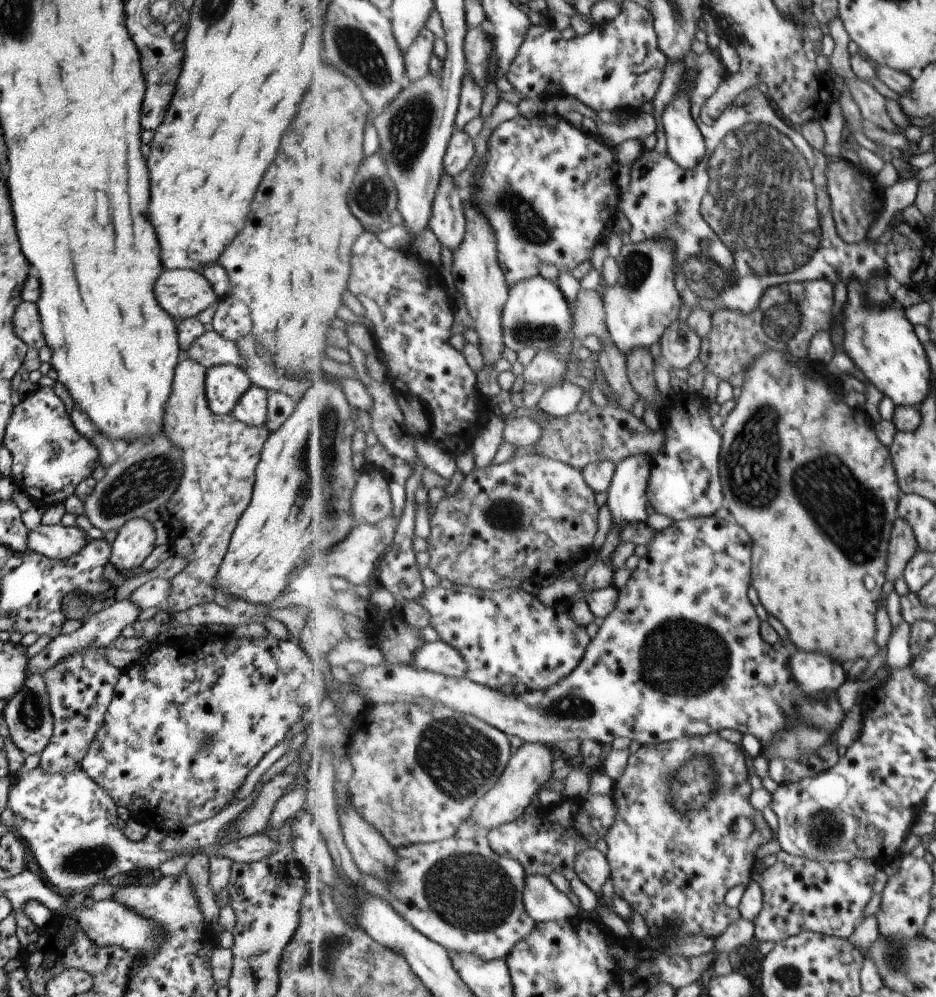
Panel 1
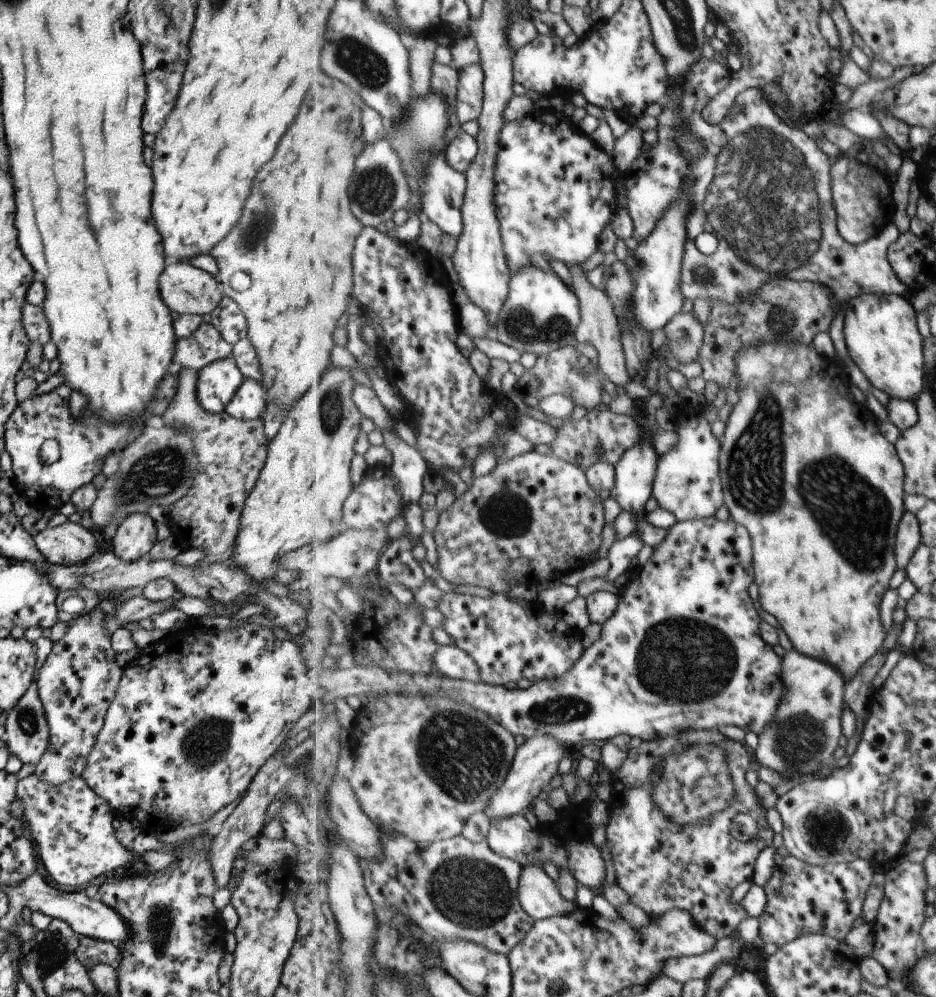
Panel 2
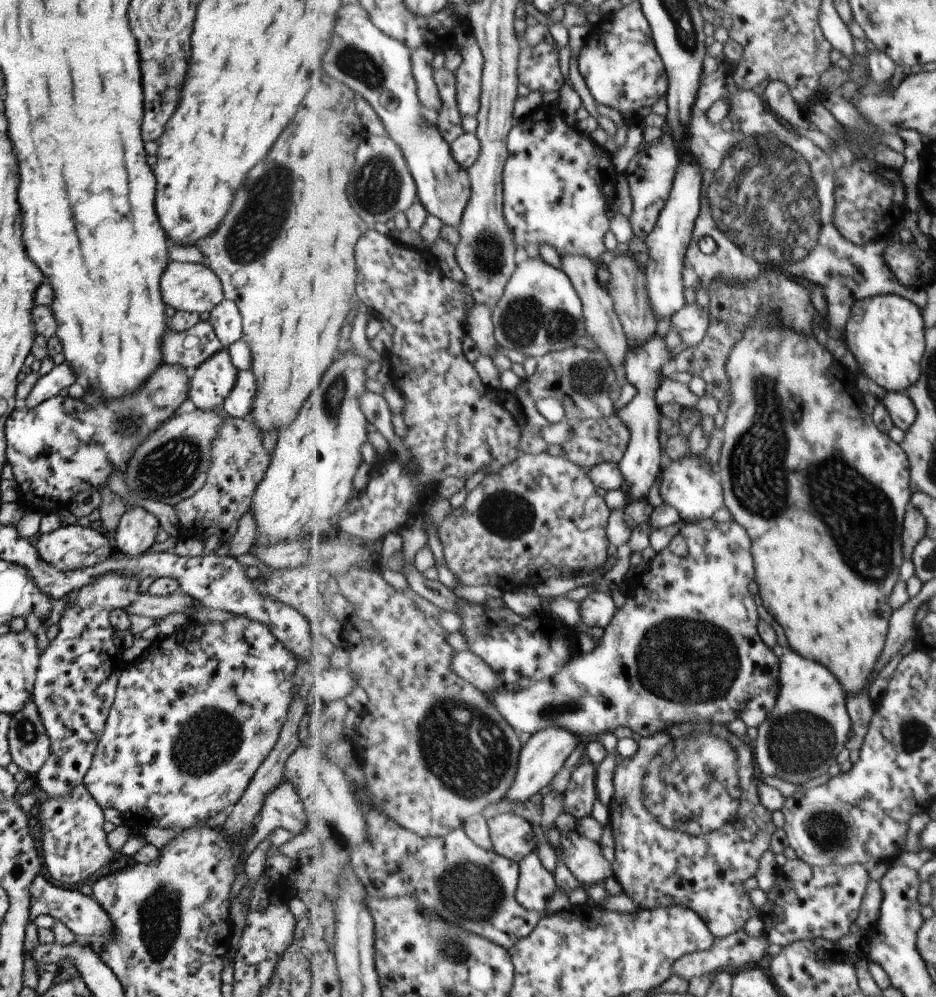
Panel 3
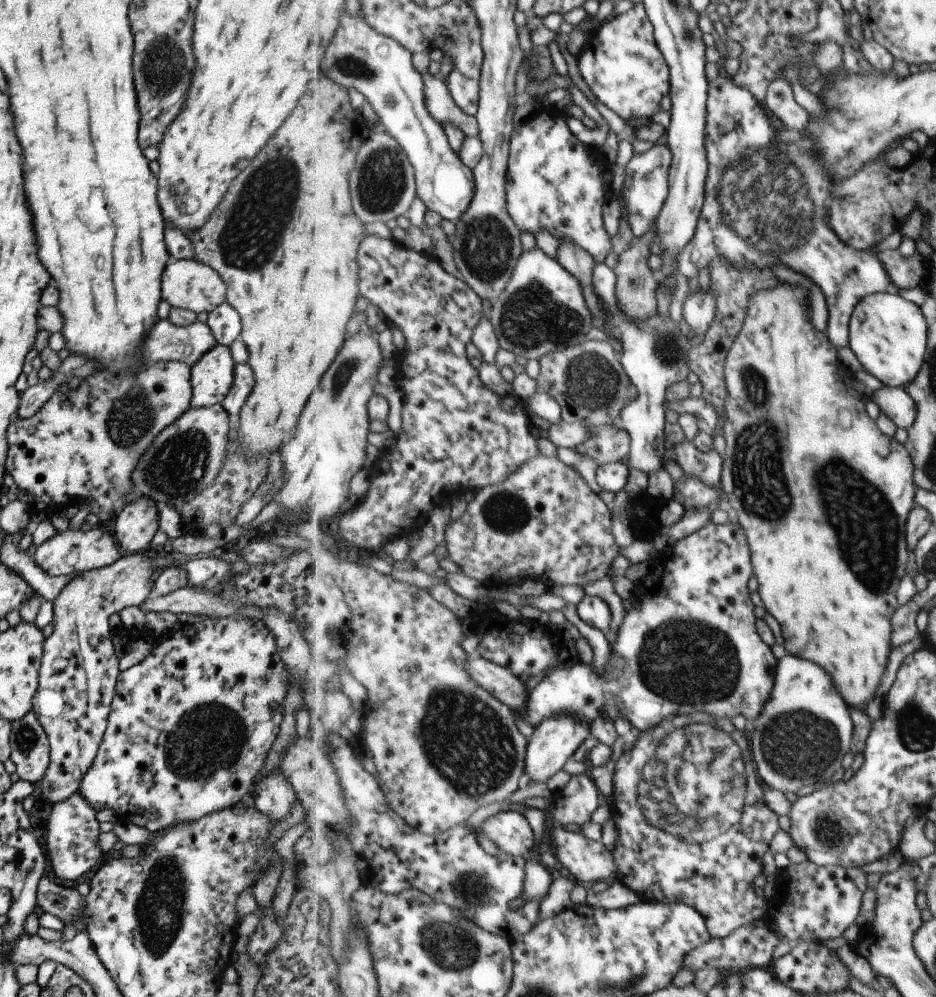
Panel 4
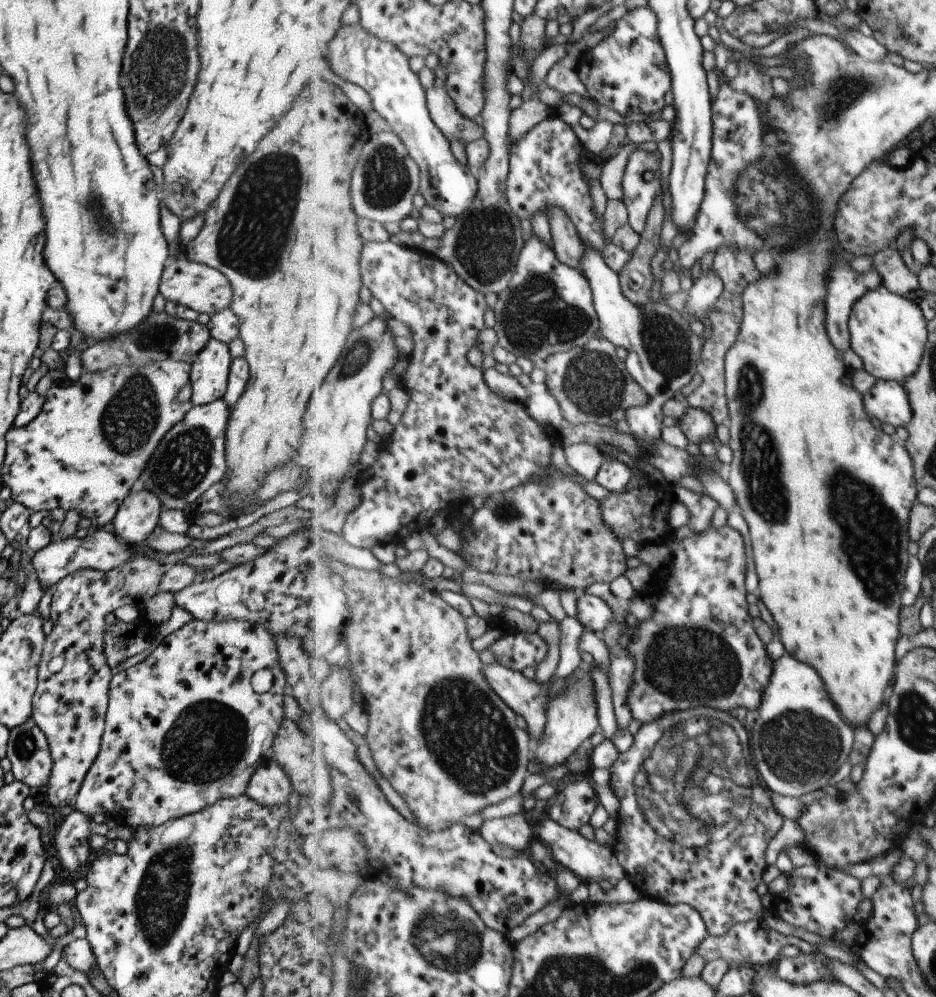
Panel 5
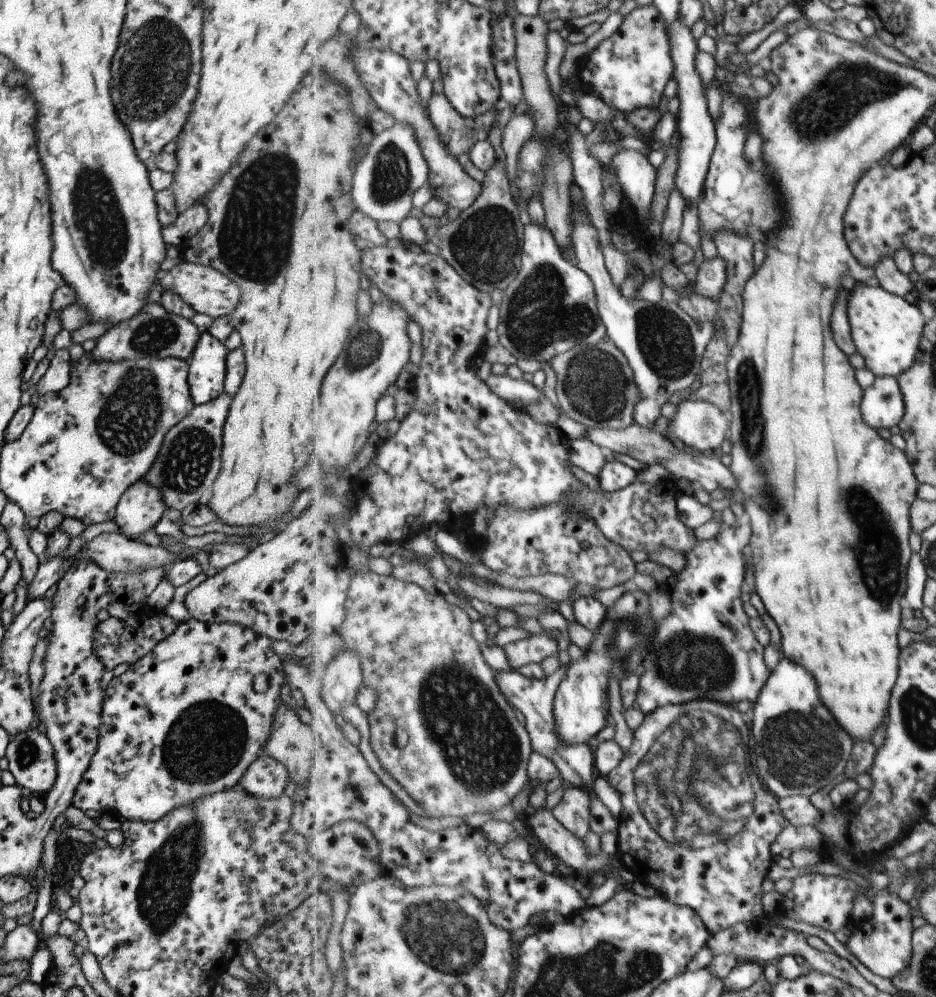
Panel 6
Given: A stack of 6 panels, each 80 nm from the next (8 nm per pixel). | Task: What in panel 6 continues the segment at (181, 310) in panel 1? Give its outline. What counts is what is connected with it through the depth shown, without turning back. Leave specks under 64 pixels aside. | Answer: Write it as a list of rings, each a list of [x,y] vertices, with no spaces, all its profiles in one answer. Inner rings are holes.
[[[184,260],[177,263],[171,270],[160,272],[157,281],[162,290],[167,289],[174,292],[175,296],[183,300],[196,313],[207,314],[213,319],[229,316],[239,304],[242,293],[239,286],[224,274],[213,270],[211,267],[186,263]]]

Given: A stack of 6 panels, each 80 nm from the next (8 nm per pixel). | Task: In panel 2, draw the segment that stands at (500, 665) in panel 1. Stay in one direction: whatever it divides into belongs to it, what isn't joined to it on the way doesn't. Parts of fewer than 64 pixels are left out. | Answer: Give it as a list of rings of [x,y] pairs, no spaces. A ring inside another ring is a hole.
[[[445,593],[437,610],[444,615],[443,628],[453,637],[455,646],[477,661],[483,682],[490,685],[514,687],[521,678],[533,683],[559,678],[586,651],[564,618],[549,614],[539,603],[513,602],[505,593],[494,593],[490,598]]]

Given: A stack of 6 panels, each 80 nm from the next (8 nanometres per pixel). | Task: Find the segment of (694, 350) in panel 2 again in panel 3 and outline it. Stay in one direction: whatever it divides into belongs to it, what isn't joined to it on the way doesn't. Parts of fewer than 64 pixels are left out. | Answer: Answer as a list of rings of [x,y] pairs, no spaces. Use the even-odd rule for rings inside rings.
[[[686,304],[681,311],[677,311],[671,318],[675,328],[681,336],[680,348],[695,348],[707,334],[710,327],[709,309],[701,308],[699,304]]]

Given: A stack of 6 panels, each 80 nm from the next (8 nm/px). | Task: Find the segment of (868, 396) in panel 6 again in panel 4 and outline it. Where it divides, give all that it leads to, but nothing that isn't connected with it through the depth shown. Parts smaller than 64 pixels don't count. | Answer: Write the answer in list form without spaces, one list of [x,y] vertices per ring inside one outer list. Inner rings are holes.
[[[883,385],[870,398],[899,428],[908,429],[915,424],[918,408],[906,387]]]

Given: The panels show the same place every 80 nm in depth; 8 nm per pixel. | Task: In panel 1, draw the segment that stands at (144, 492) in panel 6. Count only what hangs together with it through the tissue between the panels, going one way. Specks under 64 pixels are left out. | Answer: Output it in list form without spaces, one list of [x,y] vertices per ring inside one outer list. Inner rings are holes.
[[[145,518],[128,520],[116,532],[108,561],[121,574],[140,566],[155,547],[155,532]]]

